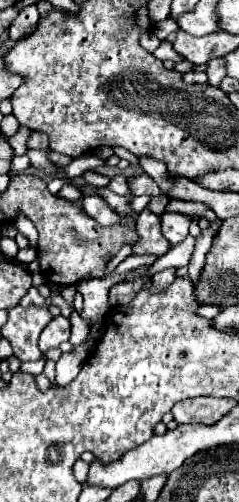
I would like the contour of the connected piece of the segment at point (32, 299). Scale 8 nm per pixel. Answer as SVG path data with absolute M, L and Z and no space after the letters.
M31 288L23 298L21 298L21 306L29 308L29 306L45 306L45 298L37 292L37 288Z

